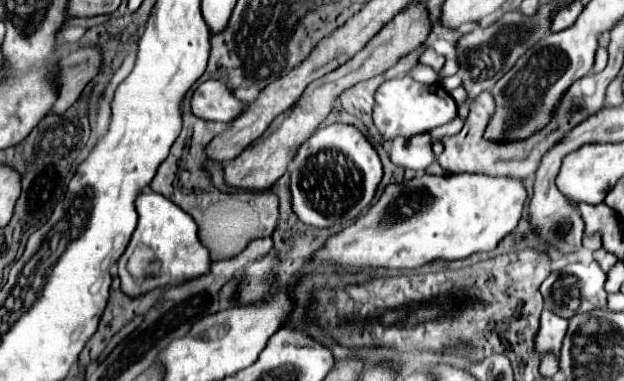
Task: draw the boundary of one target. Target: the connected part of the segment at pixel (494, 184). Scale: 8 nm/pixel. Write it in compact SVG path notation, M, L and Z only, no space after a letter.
M458 173L458 175L422 175L402 185L388 185L378 203L374 203L364 215L356 219L354 225L332 235L316 253L318 261L338 263L348 273L356 273L360 267L388 267L388 269L416 269L434 259L464 259L478 251L492 251L500 239L512 233L520 219L524 205L528 201L528 191L522 179L508 175L488 175L488 173Z

